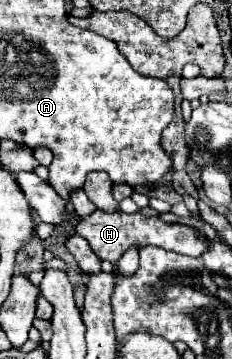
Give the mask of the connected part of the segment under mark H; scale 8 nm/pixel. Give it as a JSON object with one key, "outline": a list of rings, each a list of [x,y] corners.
{"outline":[[[95,210],[91,216],[87,216],[87,218],[83,218],[79,222],[75,232],[89,242],[91,250],[101,260],[109,260],[113,264],[133,244],[141,244],[141,246],[153,244],[153,246],[159,246],[159,248],[165,248],[165,250],[173,250],[173,252],[179,252],[179,254],[187,254],[187,256],[193,256],[193,258],[197,258],[205,250],[209,250],[209,244],[191,226],[169,224],[169,222],[159,220],[159,218],[149,218],[149,216],[143,216],[143,214],[125,214],[121,210],[115,210],[111,214],[107,214],[103,210]]]}

